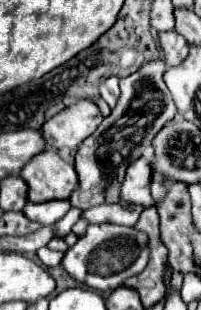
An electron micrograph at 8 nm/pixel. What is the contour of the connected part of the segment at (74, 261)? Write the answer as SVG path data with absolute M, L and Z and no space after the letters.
M102 223L102 225L88 225L86 235L82 235L76 241L76 245L66 251L62 267L78 283L96 289L100 293L106 293L120 287L128 277L138 275L148 265L148 257L150 257L150 247L146 233L136 231L134 227Z

